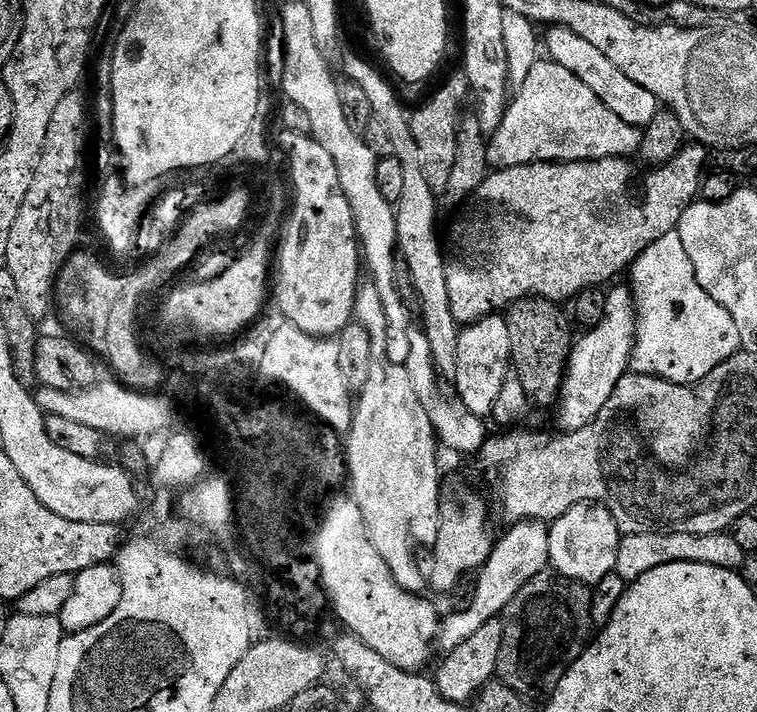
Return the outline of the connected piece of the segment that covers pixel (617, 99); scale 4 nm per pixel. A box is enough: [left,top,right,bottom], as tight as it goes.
[546,26,656,129]

